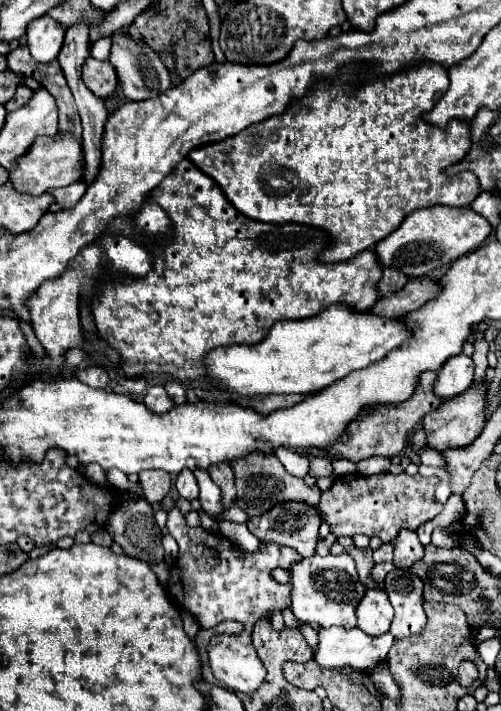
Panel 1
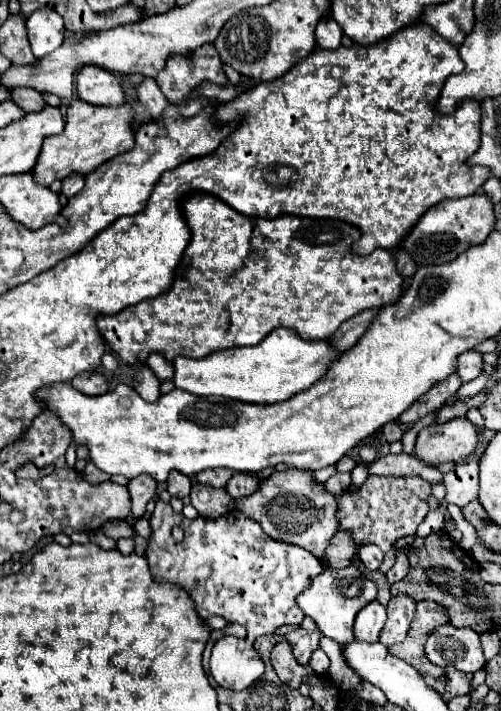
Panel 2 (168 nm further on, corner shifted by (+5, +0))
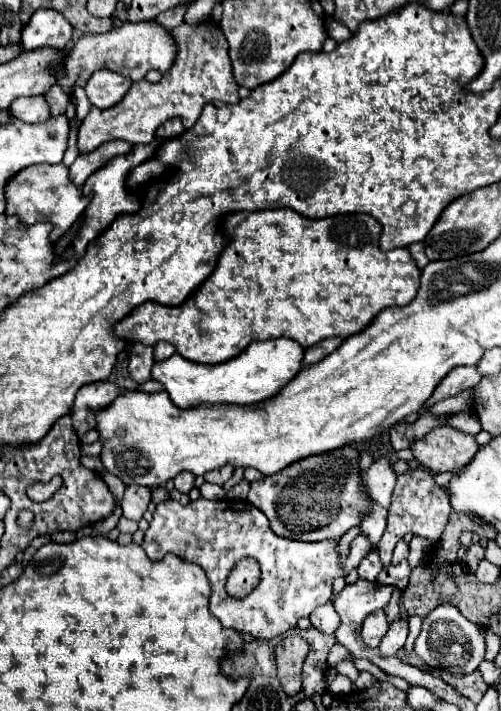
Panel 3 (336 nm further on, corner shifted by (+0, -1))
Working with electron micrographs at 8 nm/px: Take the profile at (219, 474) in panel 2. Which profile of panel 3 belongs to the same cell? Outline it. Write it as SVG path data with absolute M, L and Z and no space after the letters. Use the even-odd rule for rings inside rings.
M222 466L220 470L212 470L212 472L204 474L204 480L206 480L206 482L212 482L212 484L222 486L222 484L232 476L232 472L234 472L234 468L232 468L232 466Z

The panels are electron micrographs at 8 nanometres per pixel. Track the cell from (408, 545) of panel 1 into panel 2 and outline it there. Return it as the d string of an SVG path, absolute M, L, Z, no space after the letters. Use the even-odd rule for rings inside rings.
M397 551L397 561L395 561L393 569L387 571L387 581L389 581L389 583L397 583L397 581L401 581L407 573L409 573L407 553L405 553L405 551Z

